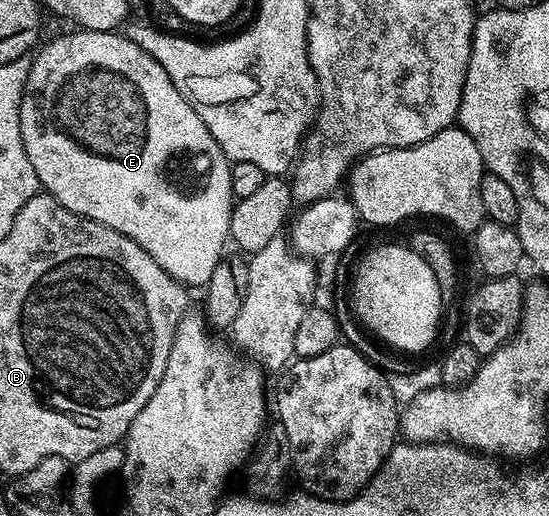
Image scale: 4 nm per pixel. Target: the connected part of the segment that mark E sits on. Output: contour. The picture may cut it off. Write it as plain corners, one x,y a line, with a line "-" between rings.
71,31
75,32
67,32
64,36
49,41
43,49
40,47
34,53
35,61
32,59
27,69
27,91
23,93
21,102
21,138
25,142
25,152
29,154
29,162
33,162
33,170
37,170
42,191
61,202
61,206
65,206
70,212
101,222
133,238
133,242
137,242
137,246
141,246
141,250
145,250
149,258
153,258
153,262
157,262
157,266
165,270
165,274
169,274
180,284
207,285
209,278
213,278
213,270
217,270
217,262
225,255
223,247
228,247
231,234
233,197
229,186
231,164
227,156
221,146
217,146
213,134
209,134
205,122
201,122
197,110
193,110
193,106
181,95
177,86
173,86
169,74
165,74
165,66
161,66
145,50
141,50
141,46
118,31

